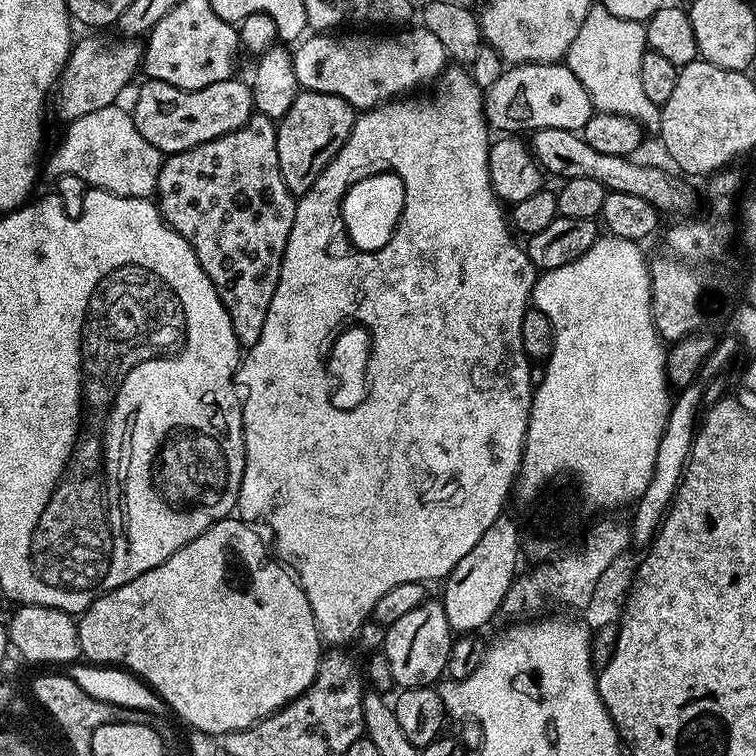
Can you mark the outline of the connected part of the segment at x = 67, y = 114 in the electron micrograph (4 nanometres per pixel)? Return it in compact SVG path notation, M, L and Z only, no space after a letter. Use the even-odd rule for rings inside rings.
M88 34L85 40L77 39L72 45L72 50L68 54L68 60L64 64L60 77L57 80L57 87L54 92L54 104L59 116L64 122L71 122L82 118L82 114L90 114L94 110L102 110L106 106L116 104L119 96L123 94L124 87L135 78L136 72L141 71L144 58L144 44L136 38L115 38L104 36L108 34Z

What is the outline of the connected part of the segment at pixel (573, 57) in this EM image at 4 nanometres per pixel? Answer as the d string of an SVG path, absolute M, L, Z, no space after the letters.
M596 2L586 14L586 22L582 22L578 38L570 42L566 65L586 88L596 112L622 114L638 121L645 130L656 130L660 126L660 108L646 98L642 87L642 54L646 51L649 51L648 39L641 21L618 18Z

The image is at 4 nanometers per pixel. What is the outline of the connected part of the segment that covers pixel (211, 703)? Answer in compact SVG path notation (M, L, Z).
M239 518L220 520L202 534L198 534L194 542L186 542L182 550L170 554L170 558L166 558L162 566L154 566L154 570L138 574L138 578L126 582L126 586L118 586L106 595L99 596L78 616L76 629L83 659L93 665L119 666L135 673L168 704L173 713L176 711L189 724L189 729L208 732L217 738L254 726L259 720L274 715L279 708L285 708L314 682L322 655L322 641L320 632L316 629L314 614L310 610L310 602L306 602L306 594L300 589L300 581L273 555L266 540L264 545L263 538L256 532L259 531L253 525Z

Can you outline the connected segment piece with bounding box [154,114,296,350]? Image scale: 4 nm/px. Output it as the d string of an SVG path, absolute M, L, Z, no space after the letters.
M254 114L241 128L222 138L202 142L185 152L171 153L161 163L154 196L164 221L190 242L202 270L214 282L214 290L230 314L241 349L252 348L262 338L266 310L270 310L270 298L274 298L278 286L280 263L296 213L296 200L278 166L276 124L270 118Z

